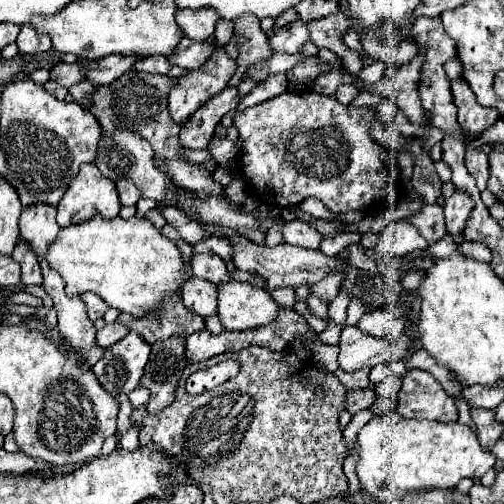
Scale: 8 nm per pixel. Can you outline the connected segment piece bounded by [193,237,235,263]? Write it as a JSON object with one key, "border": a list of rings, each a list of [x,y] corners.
{"border":[[[209,237],[207,241],[201,241],[201,243],[193,245],[193,249],[199,251],[199,253],[201,253],[201,251],[213,251],[213,253],[217,253],[225,263],[233,259],[233,251],[235,251],[235,247],[231,247],[231,241],[229,241],[229,239],[219,239],[219,237]]]}

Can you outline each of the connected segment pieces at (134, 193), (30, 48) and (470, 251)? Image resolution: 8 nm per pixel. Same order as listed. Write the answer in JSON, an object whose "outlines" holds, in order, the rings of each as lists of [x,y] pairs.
{"outlines":[[[[119,179],[115,185],[117,185],[117,191],[119,191],[121,205],[135,205],[137,199],[141,197],[141,191],[129,179]]],[[[23,25],[17,37],[17,45],[21,53],[41,53],[52,49],[52,42],[48,36],[41,36],[33,25]]],[[[463,241],[457,249],[461,255],[465,257],[471,257],[471,259],[477,259],[477,261],[489,261],[489,247],[485,243],[477,243],[477,241]]]]}

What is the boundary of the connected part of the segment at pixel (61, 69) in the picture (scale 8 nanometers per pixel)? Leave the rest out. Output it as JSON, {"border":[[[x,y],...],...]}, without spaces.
{"border":[[[57,63],[51,67],[51,81],[63,85],[63,87],[71,87],[79,81],[83,81],[83,67],[81,63],[69,65],[69,63]]]}

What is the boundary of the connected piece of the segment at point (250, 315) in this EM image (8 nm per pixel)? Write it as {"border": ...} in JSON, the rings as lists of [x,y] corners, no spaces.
{"border":[[[229,281],[217,287],[219,319],[227,331],[247,331],[265,327],[279,315],[279,305],[271,293],[249,283]]]}

